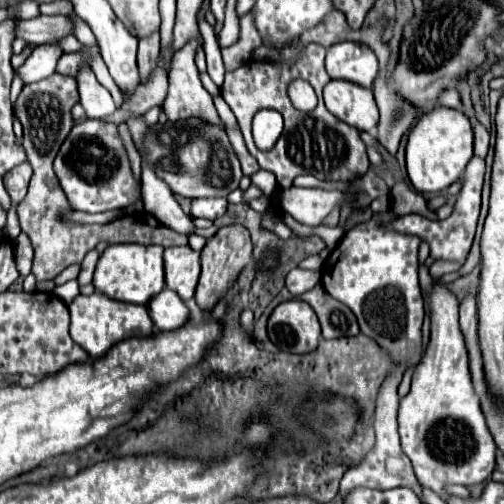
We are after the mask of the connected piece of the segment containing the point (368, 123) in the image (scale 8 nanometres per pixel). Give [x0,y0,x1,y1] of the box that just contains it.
[323,81,379,131]

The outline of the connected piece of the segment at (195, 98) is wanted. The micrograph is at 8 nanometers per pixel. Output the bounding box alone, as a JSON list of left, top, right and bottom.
[163,41,225,129]

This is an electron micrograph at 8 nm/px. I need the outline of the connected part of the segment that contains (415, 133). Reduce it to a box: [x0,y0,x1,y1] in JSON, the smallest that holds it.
[407,107,473,193]

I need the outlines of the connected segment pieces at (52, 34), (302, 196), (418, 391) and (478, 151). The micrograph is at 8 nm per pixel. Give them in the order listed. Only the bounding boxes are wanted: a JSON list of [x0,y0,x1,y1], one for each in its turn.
[[17,15,75,43],[281,187,345,225],[399,279,497,501],[475,123,489,157]]

